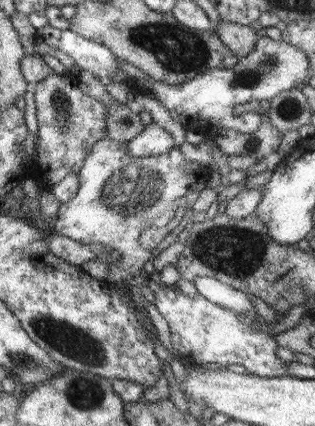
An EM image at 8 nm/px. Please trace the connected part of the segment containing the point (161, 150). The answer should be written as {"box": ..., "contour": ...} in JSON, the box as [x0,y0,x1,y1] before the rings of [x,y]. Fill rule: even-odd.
{"box":[127,121,177,157],"contour":[[[154,121],[148,123],[127,145],[133,157],[160,156],[177,146],[172,134]]]}

